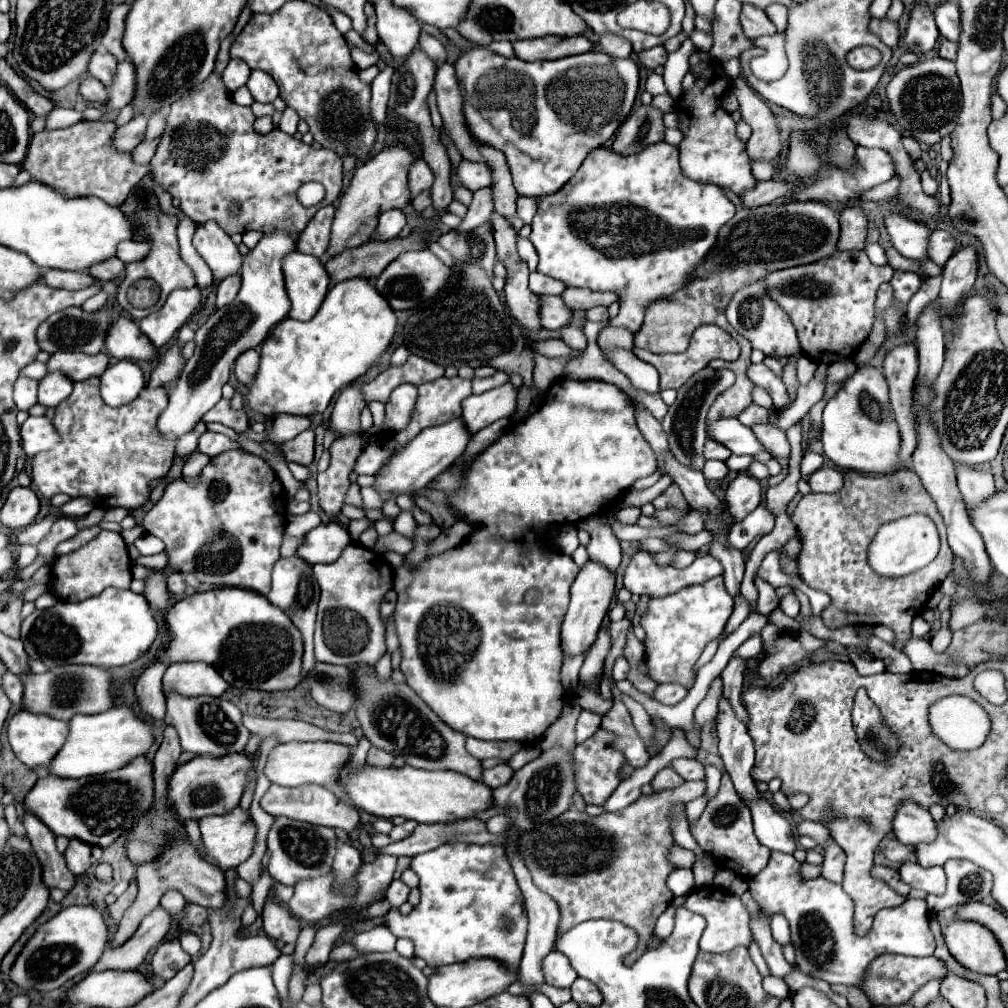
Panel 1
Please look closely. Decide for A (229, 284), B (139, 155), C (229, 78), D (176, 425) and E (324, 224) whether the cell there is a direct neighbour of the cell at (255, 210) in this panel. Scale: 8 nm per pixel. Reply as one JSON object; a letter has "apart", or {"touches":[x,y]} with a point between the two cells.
{"A":"apart","B":{"touches":[155,149]},"C":{"touches":[224,85]},"D":{"touches":[281,229]},"E":{"touches":[314,215]}}

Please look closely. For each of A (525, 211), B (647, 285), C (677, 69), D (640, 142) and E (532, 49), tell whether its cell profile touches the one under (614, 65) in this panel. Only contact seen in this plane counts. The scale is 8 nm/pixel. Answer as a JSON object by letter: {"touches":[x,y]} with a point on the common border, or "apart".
{"A":{"touches":[527,196]},"B":{"touches":[576,170]},"C":"apart","D":{"touches":[620,126]},"E":{"touches":[555,59]}}

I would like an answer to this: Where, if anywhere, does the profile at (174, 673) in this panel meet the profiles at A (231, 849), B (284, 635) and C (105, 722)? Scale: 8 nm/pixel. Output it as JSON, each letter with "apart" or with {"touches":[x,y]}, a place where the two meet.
{"A":"apart","B":{"touches":[206,663]},"C":"apart"}

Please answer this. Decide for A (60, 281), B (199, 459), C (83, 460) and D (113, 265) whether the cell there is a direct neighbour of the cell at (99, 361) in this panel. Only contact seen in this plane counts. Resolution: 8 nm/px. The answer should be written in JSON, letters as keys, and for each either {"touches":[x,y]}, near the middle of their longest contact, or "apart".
{"A":"apart","B":"apart","C":{"touches":[86,379]},"D":"apart"}

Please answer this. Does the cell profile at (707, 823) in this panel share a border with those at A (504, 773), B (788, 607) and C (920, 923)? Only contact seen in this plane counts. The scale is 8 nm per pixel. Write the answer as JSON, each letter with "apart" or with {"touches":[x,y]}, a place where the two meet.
{"A":"apart","B":"apart","C":{"touches":[763,869]}}

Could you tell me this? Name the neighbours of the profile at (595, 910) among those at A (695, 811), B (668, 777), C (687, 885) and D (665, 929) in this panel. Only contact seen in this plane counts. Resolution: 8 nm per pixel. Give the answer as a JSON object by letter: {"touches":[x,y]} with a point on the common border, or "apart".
{"A":{"touches":[694,799]},"B":{"touches":[669,788]},"C":{"touches":[666,883]},"D":{"touches":[655,923]}}

